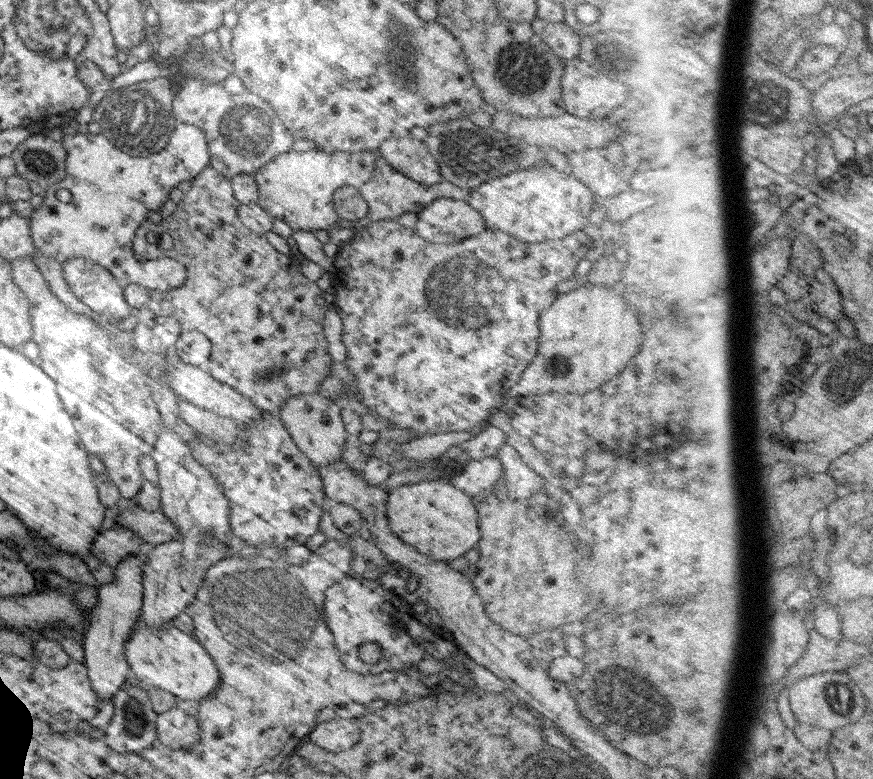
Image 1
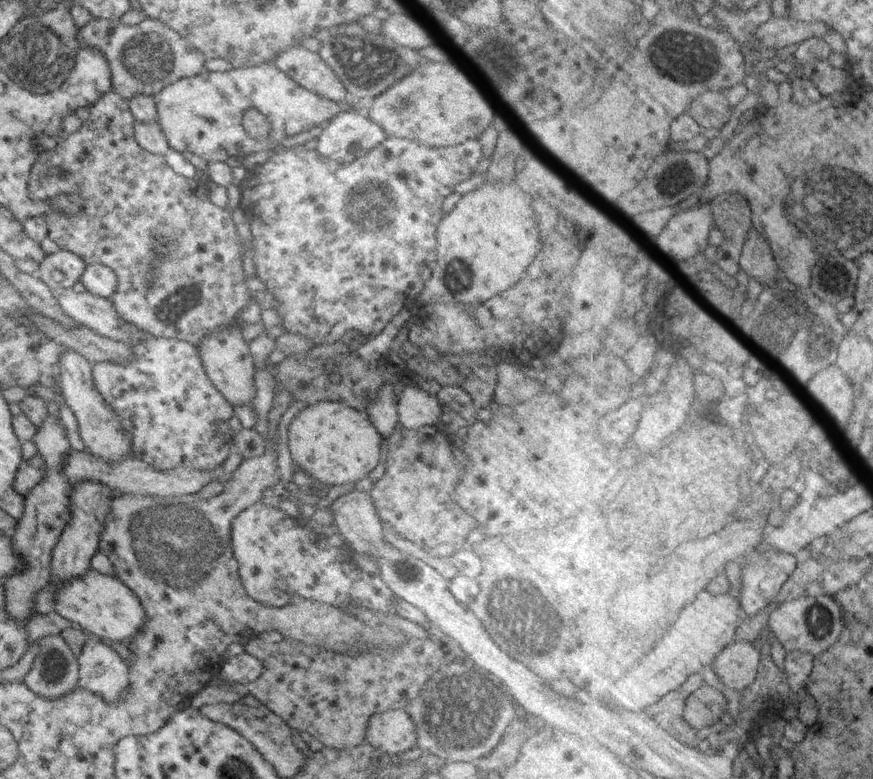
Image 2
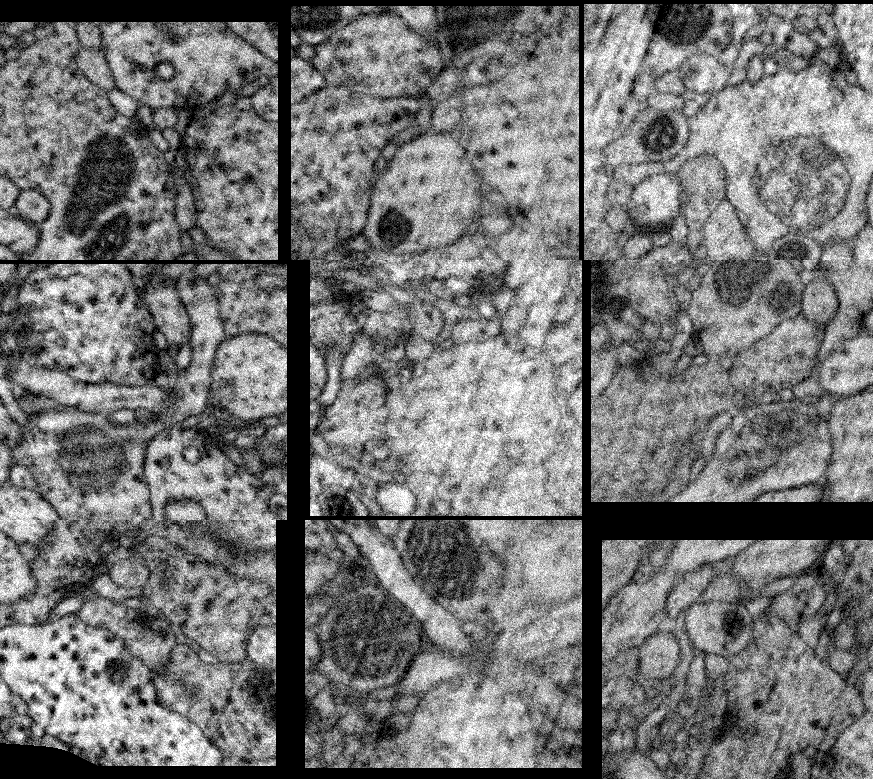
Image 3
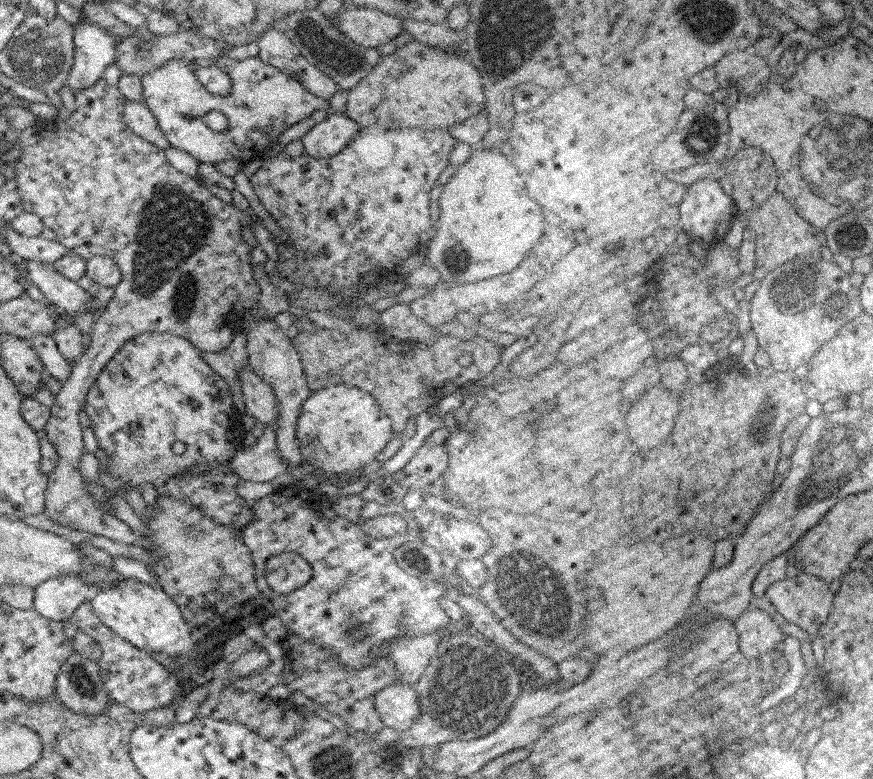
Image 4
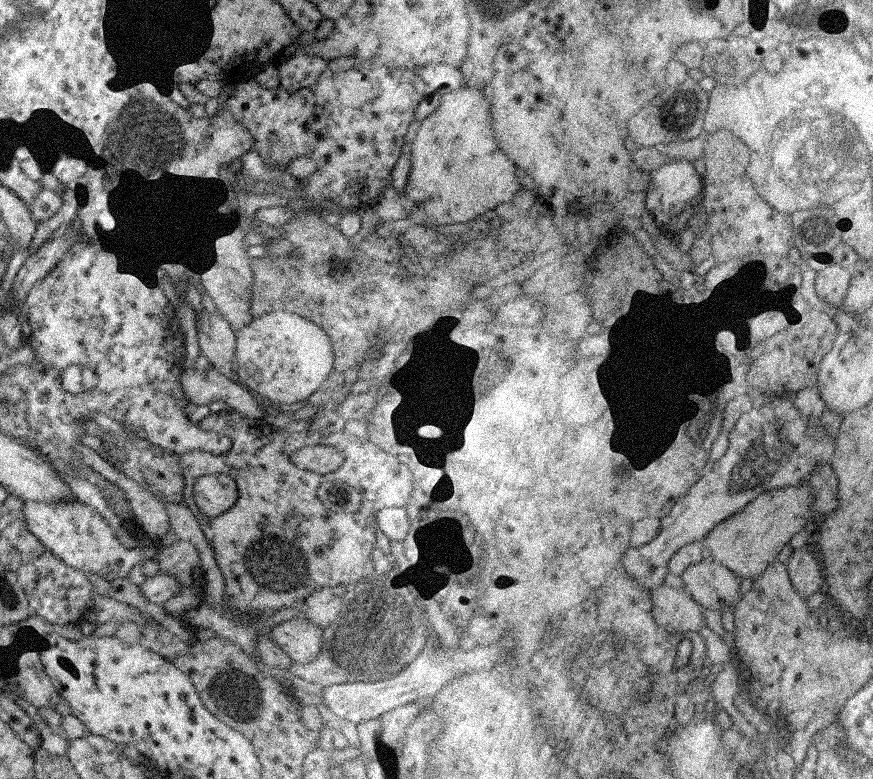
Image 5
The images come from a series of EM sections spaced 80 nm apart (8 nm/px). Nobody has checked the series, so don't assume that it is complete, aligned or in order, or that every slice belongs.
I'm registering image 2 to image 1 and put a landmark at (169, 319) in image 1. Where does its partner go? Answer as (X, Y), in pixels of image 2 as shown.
(76, 254)

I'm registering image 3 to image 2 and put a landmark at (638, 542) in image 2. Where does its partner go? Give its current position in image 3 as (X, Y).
(572, 502)

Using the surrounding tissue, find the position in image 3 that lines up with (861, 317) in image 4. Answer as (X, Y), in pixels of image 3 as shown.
(798, 314)

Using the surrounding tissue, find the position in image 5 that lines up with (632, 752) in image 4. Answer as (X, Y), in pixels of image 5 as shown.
(534, 717)

